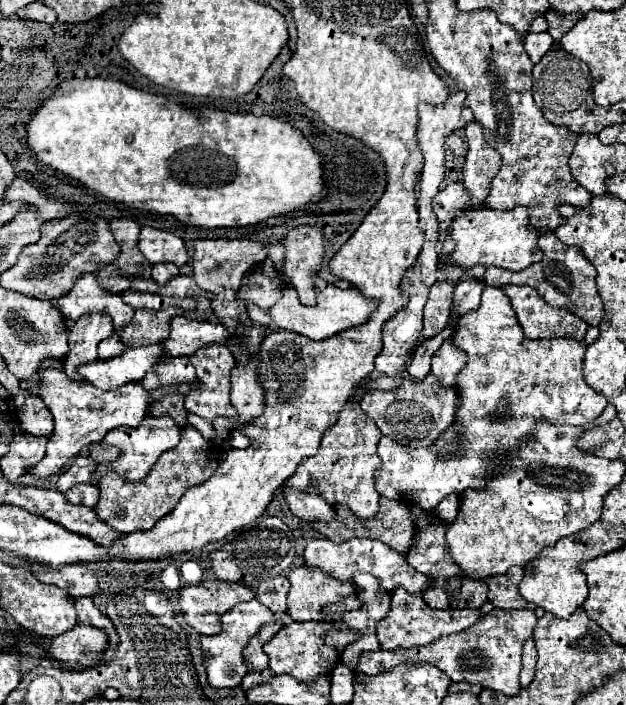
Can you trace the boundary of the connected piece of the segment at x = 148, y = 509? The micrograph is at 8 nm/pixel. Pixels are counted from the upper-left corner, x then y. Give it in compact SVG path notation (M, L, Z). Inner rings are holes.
M188 424L188 428L184 428L180 434L178 446L164 452L144 480L128 482L116 474L108 474L98 484L100 500L94 510L98 518L114 530L150 530L156 520L164 518L168 512L174 510L182 492L188 486L196 486L208 480L214 474L216 466L218 460L210 442L194 426Z

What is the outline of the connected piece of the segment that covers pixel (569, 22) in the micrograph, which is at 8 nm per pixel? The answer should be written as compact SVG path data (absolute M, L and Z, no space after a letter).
M546 14L546 20L548 20L548 32L550 32L550 36L558 42L566 32L568 32L568 28L572 28L574 26L574 22L578 20L578 18L552 18L552 14Z

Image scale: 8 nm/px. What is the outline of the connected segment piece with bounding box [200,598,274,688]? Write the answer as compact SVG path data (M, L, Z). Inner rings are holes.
M252 598L248 602L240 602L236 608L228 610L222 616L222 632L216 636L202 636L200 646L202 646L202 654L204 654L204 666L206 666L206 674L208 674L208 682L214 688L232 688L232 686L240 686L244 674L248 672L244 662L242 662L242 650L248 644L248 640L258 634L264 626L268 626L274 620L272 610L268 610L266 606L262 606L262 602L258 598Z

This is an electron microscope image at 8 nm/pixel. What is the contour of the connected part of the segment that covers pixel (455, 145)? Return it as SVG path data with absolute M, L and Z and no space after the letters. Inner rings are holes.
M450 134L446 138L446 146L456 154L456 156L462 156L466 152L466 146L464 146L464 140L458 136L458 134Z

